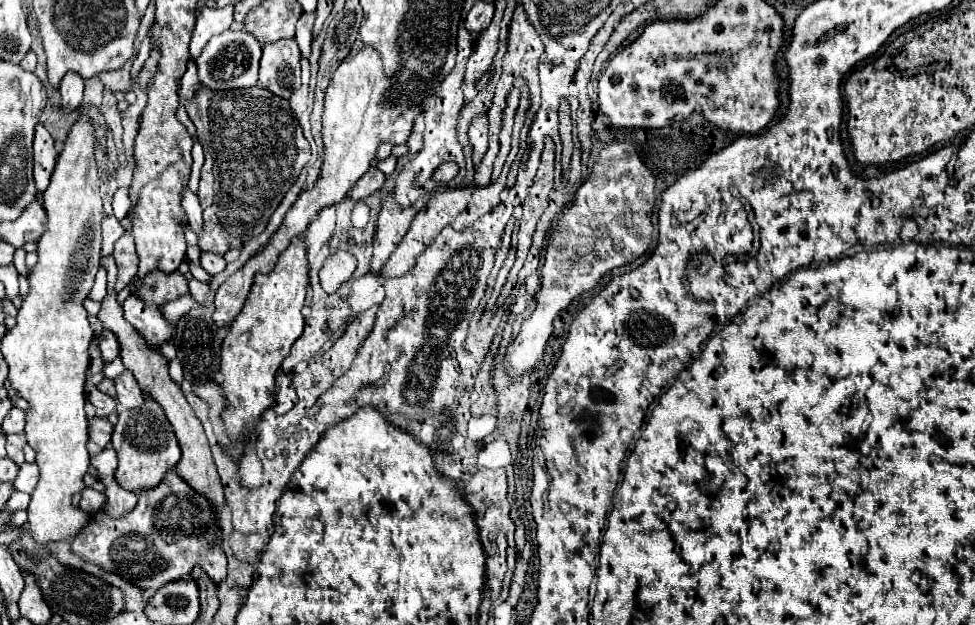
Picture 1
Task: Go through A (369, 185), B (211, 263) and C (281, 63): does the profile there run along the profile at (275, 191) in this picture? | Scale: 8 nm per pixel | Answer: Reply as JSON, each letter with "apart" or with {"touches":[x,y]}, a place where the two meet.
{"A":"apart","B":{"touches":[213,252]},"C":{"touches":[272,91]}}

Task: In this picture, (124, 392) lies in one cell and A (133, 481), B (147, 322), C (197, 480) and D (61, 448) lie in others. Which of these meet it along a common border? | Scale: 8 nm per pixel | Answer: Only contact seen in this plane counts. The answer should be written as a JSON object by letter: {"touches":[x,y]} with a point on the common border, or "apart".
{"A":{"touches":[135,408]},"B":"apart","C":{"touches":[136,380]},"D":"apart"}

